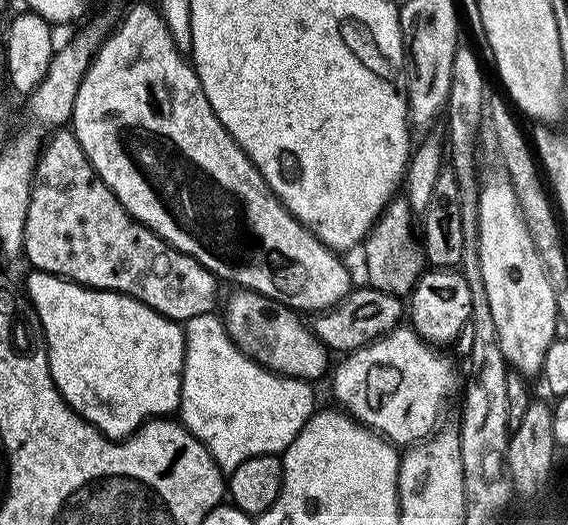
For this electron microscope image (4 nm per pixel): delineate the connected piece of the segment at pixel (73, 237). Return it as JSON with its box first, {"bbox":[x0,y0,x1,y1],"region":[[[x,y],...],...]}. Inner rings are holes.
{"bbox":[23,127,218,323],"region":[[[60,127],[53,133],[56,134],[46,141],[38,154],[32,198],[25,221],[23,256],[28,257],[31,268],[41,273],[53,273],[55,277],[86,285],[89,289],[125,293],[177,323],[194,319],[194,315],[213,312],[217,308],[218,278],[190,255],[179,253],[174,246],[167,245],[157,233],[147,229],[124,210],[116,196],[92,170],[71,128]]]}

